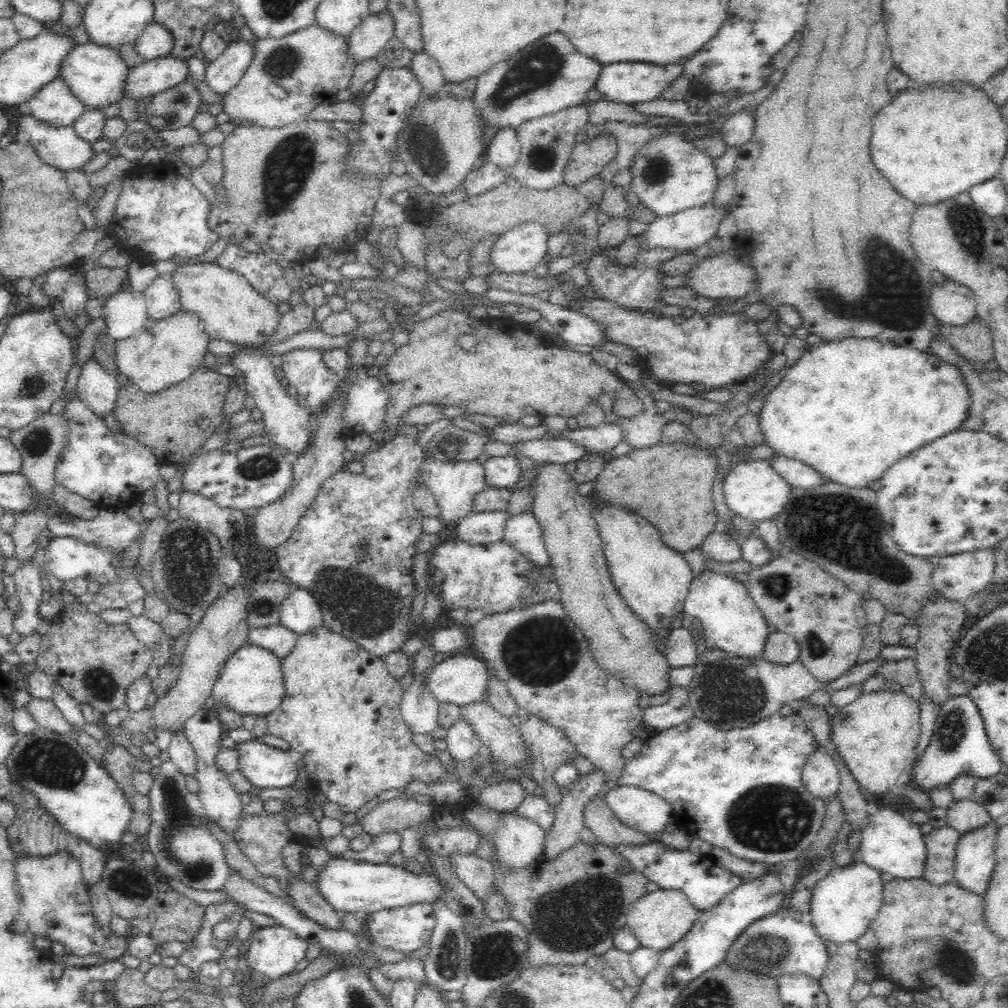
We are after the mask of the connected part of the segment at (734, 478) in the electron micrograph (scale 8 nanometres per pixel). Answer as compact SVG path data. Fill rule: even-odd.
M760 458L753 461L740 460L739 464L725 476L723 485L723 496L728 508L735 516L756 524L760 521L772 520L780 514L792 490L792 487L770 467L770 463Z

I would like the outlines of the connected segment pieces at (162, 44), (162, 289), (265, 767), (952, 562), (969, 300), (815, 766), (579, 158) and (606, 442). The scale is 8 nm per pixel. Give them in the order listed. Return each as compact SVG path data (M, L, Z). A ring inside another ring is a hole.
M148 23L133 42L139 61L149 61L168 55L172 48L172 33L158 23Z
M159 276L144 289L143 293L150 320L159 321L182 310L178 291L169 276Z
M257 739L235 743L232 747L238 751L238 771L248 779L250 784L263 789L291 787L296 782L300 764L293 759L289 748L273 748Z
M995 547L940 557L933 565L932 584L940 596L963 602L991 585Z
M947 279L933 286L930 306L941 324L964 326L976 316L977 300L970 288Z
M823 748L808 757L801 777L804 789L824 802L836 796L841 785L836 761Z
M598 135L592 140L577 142L564 166L562 183L577 188L579 184L599 175L616 153L617 140L614 135Z
M602 423L594 428L582 428L578 430L569 430L554 434L554 437L570 440L574 444L584 447L591 453L606 452L612 450L622 441L622 431L620 425L614 423Z

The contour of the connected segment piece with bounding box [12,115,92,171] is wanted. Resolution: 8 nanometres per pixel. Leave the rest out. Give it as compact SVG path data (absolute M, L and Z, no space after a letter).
M21 115L12 132L16 140L34 147L44 164L61 171L79 170L92 158L92 146L81 140L74 127L53 127L32 115Z

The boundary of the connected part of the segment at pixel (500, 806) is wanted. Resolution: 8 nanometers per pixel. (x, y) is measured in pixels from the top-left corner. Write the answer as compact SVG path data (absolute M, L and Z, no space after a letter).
M502 781L484 786L478 794L478 801L492 810L511 812L524 797L524 788L514 781Z

